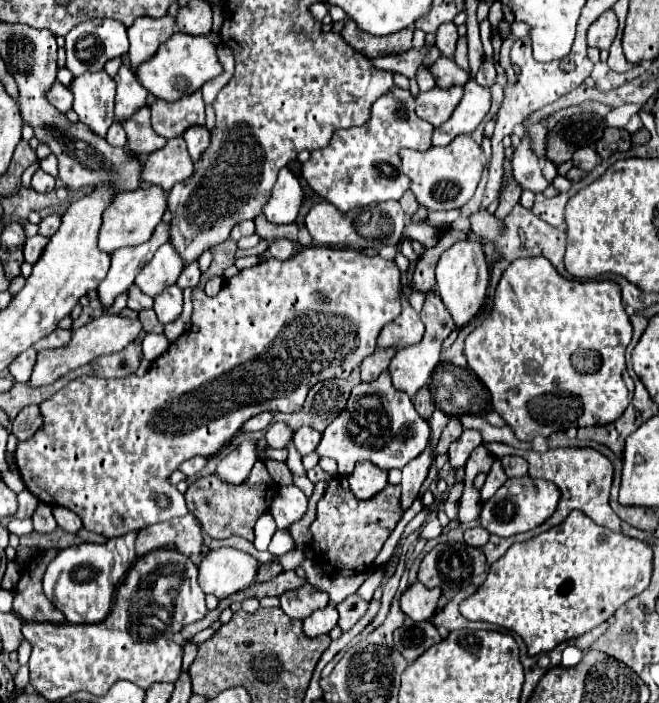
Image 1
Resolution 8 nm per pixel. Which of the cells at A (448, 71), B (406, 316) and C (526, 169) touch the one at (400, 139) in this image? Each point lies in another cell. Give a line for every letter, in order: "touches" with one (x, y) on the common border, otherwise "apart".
A: apart
B: apart
C: apart

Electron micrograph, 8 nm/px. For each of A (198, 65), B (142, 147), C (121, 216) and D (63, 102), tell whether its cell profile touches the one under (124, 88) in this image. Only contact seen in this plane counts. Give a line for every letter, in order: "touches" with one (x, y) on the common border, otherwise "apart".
A: touches (140, 83)
B: touches (135, 114)
C: apart
D: apart

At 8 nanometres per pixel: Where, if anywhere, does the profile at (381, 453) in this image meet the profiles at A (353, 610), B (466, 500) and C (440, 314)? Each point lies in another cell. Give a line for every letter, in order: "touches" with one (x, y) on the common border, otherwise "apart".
A: apart
B: apart
C: touches (396, 387)

